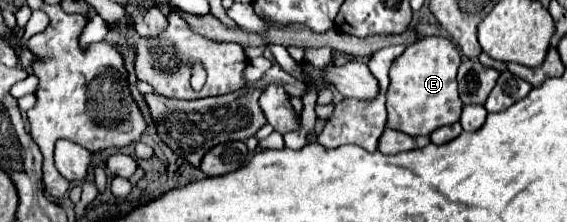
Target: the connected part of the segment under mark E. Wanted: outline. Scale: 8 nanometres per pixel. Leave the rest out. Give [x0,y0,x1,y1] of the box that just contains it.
[387,37,463,137]

